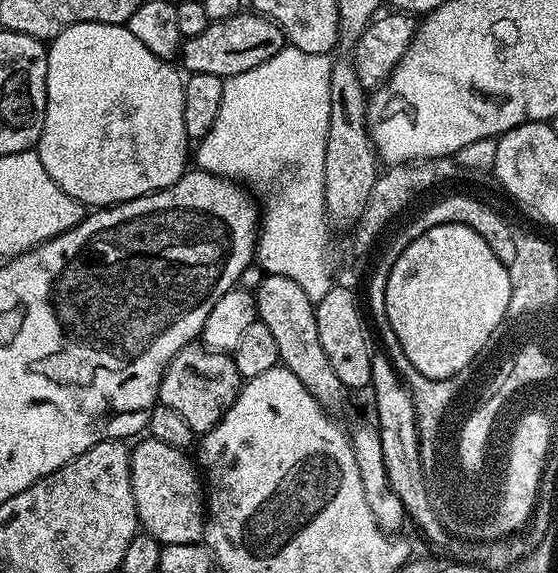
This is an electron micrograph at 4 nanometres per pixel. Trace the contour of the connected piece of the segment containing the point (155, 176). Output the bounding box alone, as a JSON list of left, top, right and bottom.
[38,23,190,209]

